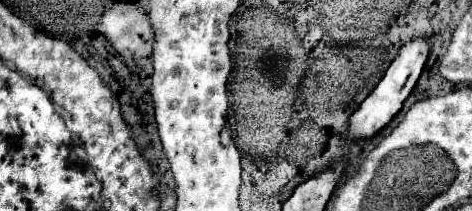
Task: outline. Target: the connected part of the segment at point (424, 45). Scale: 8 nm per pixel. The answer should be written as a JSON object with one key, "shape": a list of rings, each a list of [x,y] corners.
{"shape":[[[422,37],[412,39],[410,43],[406,43],[398,57],[392,61],[392,65],[386,69],[386,75],[382,77],[382,81],[374,87],[374,91],[360,103],[360,107],[350,115],[350,123],[348,123],[348,133],[346,137],[350,141],[360,141],[360,139],[370,139],[374,137],[378,131],[382,131],[402,109],[404,101],[408,99],[408,95],[412,93],[424,65],[428,59],[428,51],[430,51],[430,43]]]}

